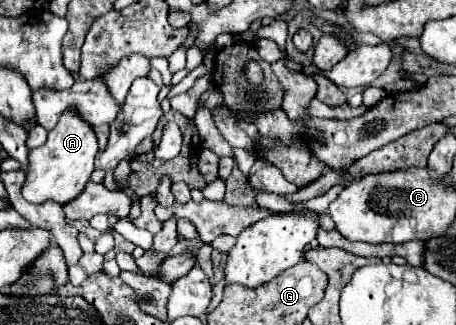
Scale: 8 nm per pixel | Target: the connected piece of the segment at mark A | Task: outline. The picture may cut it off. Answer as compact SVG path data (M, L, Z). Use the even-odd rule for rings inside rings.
M67 109L59 117L55 129L49 131L47 141L41 147L29 151L29 173L23 187L23 197L31 203L43 203L47 199L53 199L63 205L65 201L71 201L89 181L95 169L97 151L99 143L93 127L75 109Z

